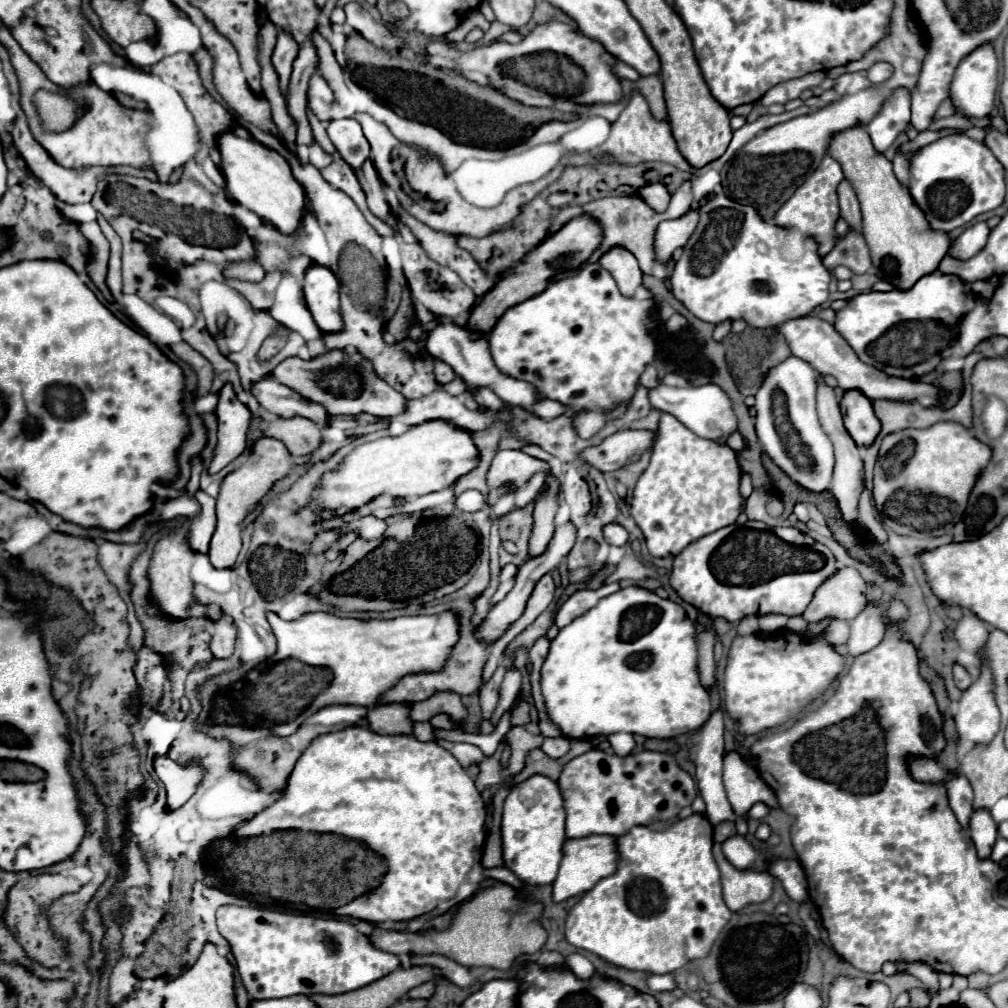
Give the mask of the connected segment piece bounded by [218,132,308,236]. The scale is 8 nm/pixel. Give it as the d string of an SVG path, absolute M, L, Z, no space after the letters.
M226 132L218 138L218 150L222 156L226 188L232 198L256 212L262 220L274 224L282 234L294 234L302 218L308 214L308 206L304 204L304 188L292 176L288 162L276 150L262 146L256 140L244 140L234 132Z

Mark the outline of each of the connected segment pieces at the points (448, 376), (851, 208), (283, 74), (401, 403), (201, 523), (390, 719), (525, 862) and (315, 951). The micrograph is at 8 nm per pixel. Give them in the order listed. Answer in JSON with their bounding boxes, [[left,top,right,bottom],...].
[[434,360,454,384],[836,180,860,230],[272,30,296,96],[272,350,406,418],[188,490,216,554],[368,706,414,734],[502,774,566,884],[218,904,400,1000]]

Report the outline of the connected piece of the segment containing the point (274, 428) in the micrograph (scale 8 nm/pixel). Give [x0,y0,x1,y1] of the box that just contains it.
[262,418,322,460]

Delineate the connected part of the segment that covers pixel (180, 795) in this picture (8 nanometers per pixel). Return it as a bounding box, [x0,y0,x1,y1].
[154,756,204,810]

